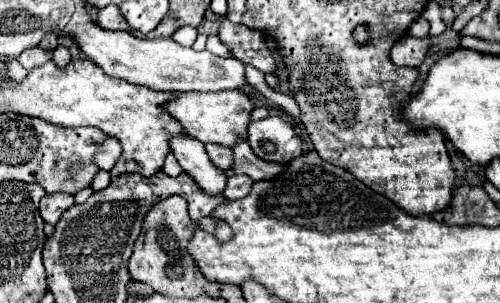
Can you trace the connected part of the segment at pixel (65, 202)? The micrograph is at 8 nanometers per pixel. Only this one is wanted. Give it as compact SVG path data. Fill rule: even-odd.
M46 194L40 202L40 214L46 222L56 224L64 210L68 210L74 204L72 194Z

